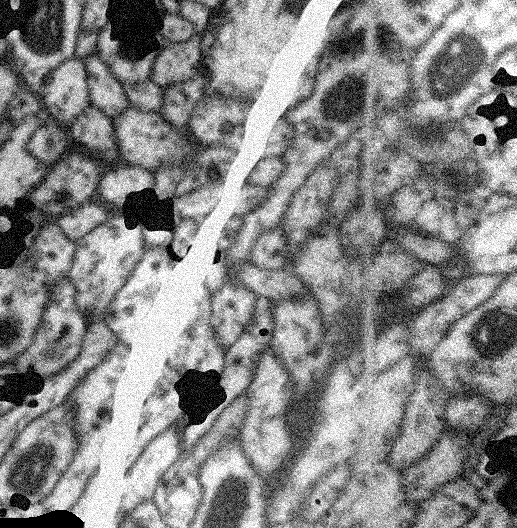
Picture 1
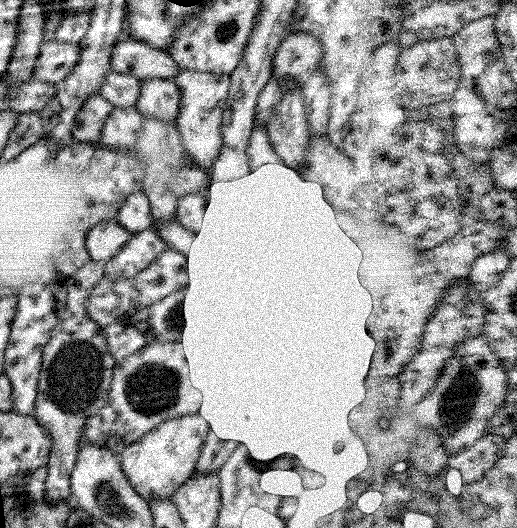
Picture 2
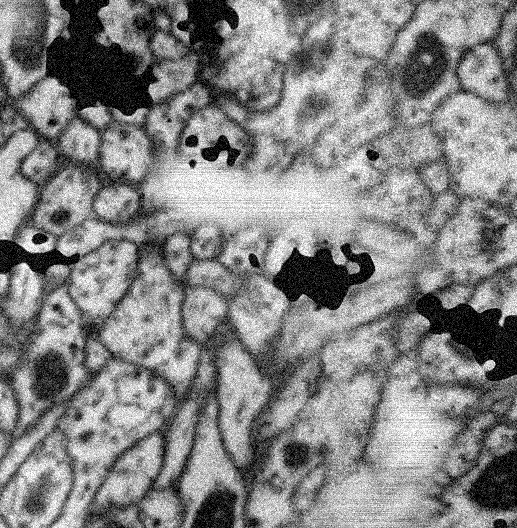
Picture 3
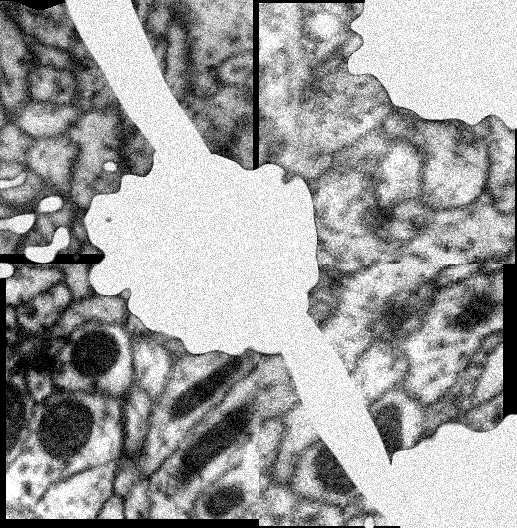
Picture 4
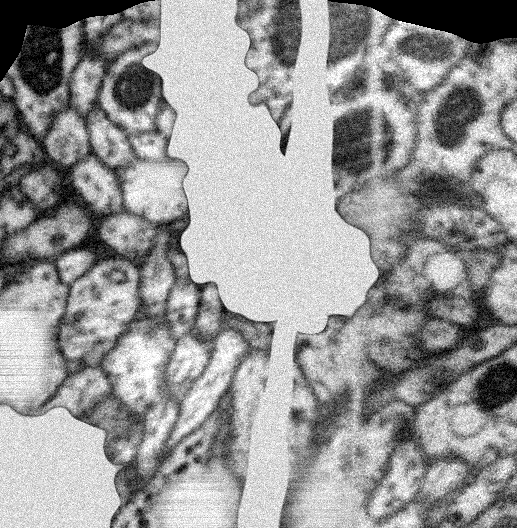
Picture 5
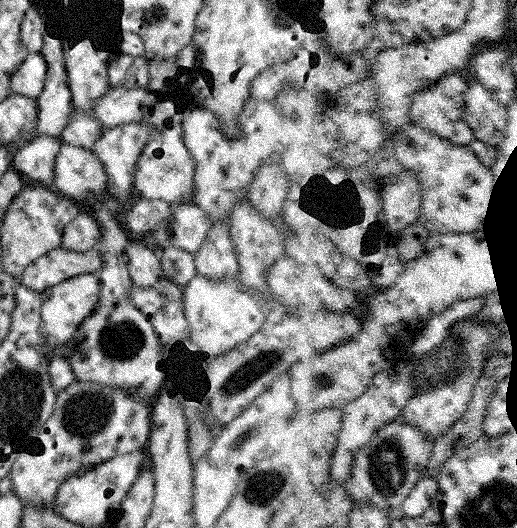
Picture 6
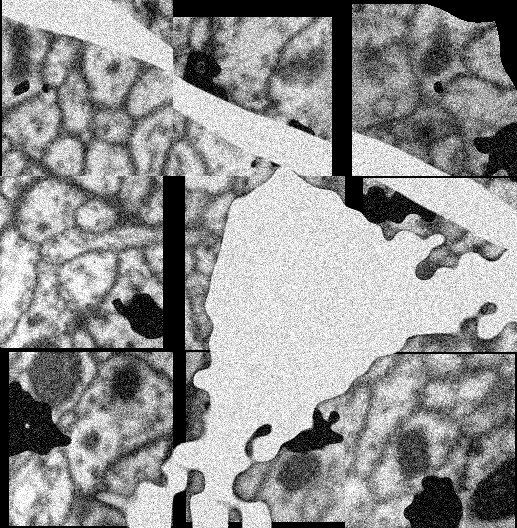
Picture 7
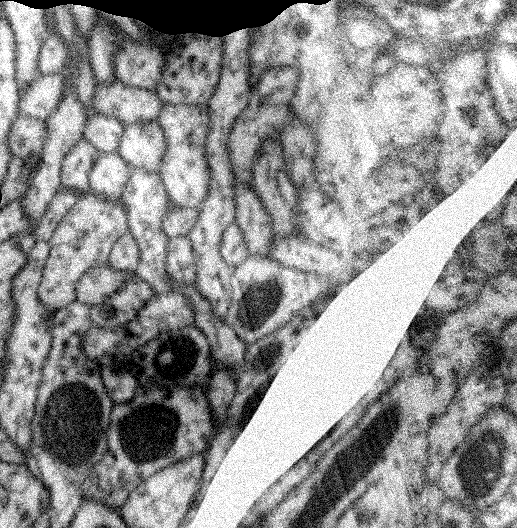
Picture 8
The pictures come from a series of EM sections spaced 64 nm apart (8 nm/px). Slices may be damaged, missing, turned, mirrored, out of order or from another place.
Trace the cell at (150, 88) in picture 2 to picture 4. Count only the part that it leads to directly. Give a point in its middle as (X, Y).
(50, 158)

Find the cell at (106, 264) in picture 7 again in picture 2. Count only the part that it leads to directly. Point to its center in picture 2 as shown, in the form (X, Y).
(142, 249)

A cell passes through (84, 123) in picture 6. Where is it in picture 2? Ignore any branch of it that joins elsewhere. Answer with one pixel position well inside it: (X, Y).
(122, 92)

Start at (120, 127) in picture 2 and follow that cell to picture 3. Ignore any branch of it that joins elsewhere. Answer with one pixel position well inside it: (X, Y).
(126, 154)

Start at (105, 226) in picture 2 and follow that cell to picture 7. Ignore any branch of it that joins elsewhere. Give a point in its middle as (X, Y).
(63, 247)

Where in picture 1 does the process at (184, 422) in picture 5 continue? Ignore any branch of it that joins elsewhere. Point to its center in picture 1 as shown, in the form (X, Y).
(241, 360)

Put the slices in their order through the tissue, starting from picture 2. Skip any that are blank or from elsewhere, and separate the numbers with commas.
2, 8, 4, 6, 7, 3, 1, 5

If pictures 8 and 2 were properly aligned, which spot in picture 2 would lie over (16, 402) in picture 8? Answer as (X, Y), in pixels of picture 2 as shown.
(24, 357)

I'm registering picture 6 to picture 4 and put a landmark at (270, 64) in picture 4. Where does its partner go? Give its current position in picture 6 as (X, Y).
(287, 71)

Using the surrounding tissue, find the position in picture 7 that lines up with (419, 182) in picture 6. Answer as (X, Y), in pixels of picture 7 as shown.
(464, 127)

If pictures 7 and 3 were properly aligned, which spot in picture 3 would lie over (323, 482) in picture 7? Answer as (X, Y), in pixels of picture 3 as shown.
(319, 466)

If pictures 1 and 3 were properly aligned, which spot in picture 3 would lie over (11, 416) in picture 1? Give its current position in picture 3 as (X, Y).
(16, 441)

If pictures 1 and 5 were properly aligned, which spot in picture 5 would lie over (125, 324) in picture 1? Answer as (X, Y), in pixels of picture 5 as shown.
(115, 367)

